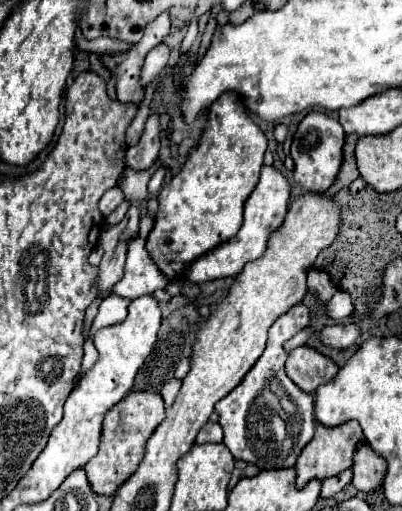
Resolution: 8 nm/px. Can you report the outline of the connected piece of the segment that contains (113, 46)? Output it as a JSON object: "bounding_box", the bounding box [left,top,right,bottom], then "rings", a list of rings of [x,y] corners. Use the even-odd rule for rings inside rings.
{"bounding_box":[74,27,134,53],"rings":[[[80,27],[76,29],[76,34],[74,36],[74,42],[76,42],[76,47],[84,52],[88,53],[121,53],[130,50],[134,45],[129,44],[124,41],[114,40],[108,37],[100,37],[94,40],[87,40]]]}

